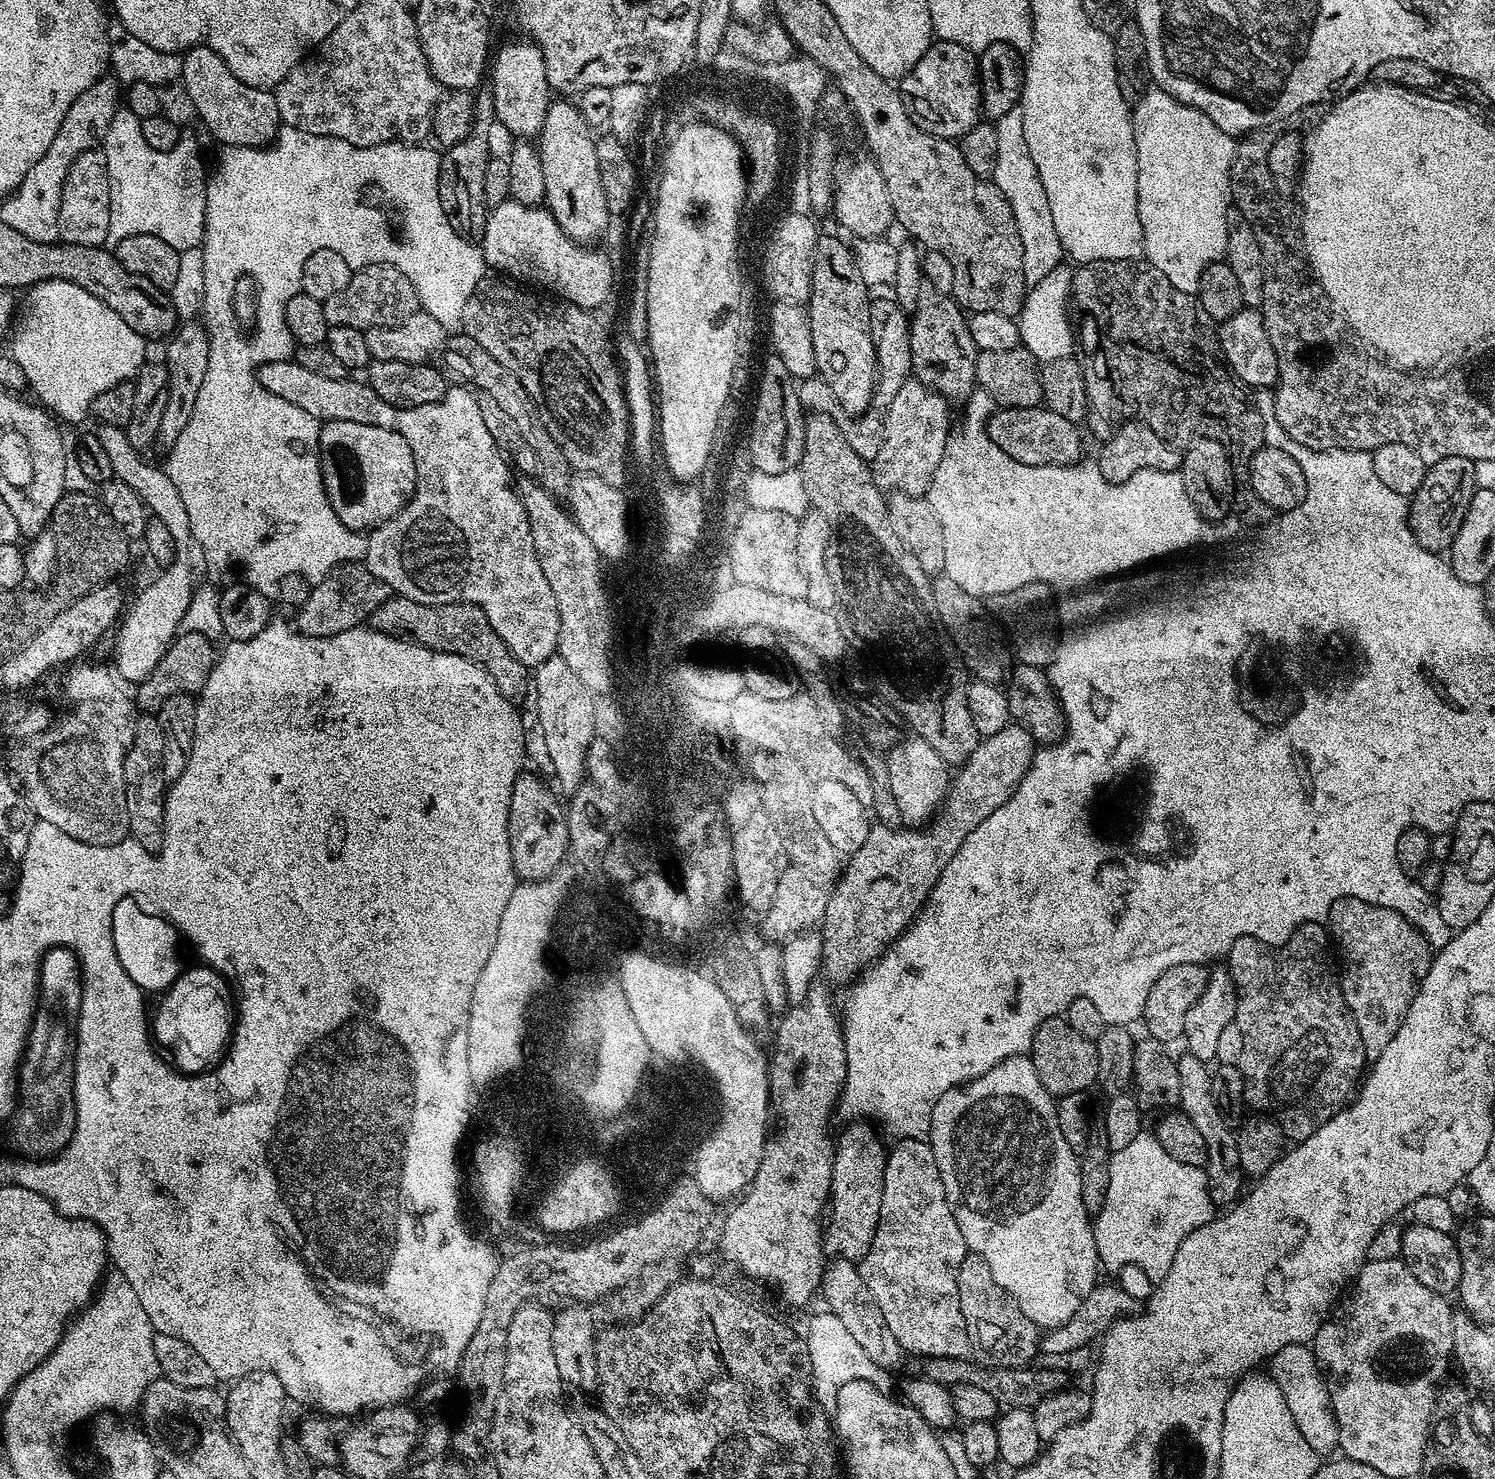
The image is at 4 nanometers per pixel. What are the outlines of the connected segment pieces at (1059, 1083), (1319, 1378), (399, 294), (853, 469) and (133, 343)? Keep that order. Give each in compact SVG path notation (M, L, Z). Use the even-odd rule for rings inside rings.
M1063 1015L1052 1016L1038 1026L1032 1039L1030 1059L1038 1078L1042 1078L1042 1086L1046 1086L1053 1098L1088 1092L1097 1083L1099 1060L1096 1045L1093 1041L1082 1038L1082 1034L1071 1028Z
M1303 1344L1286 1346L1271 1357L1271 1364L1270 1375L1272 1381L1282 1390L1288 1415L1296 1423L1296 1428L1302 1434L1302 1438L1306 1438L1308 1446L1316 1454L1332 1451L1332 1453L1335 1453L1340 1443L1336 1415L1332 1413L1325 1379L1311 1347Z
M367 264L357 269L347 283L346 290L339 291L323 301L329 327L351 326L360 331L398 326L419 311L417 290L401 271L389 264Z
M813 411L805 419L804 457L800 460L798 471L804 475L804 481L809 486L824 484L820 488L820 500L824 503L822 511L826 516L845 511L851 521L865 523L868 519L872 519L875 512L884 516L888 514L886 496L877 496L876 486L872 484L869 461L854 454L854 449L850 446L850 442L846 442L835 415L832 417L828 412ZM852 484L864 485L855 488Z
M52 279L27 289L26 296L26 312L12 340L10 355L22 367L27 385L32 386L35 394L42 399L38 399L41 405L61 421L82 417L91 397L127 381L126 370L136 372L143 365L142 353L148 347L144 337L132 330L110 306L80 286L62 279Z

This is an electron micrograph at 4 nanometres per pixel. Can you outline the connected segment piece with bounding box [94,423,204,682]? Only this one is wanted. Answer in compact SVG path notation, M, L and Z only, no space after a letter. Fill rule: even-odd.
M101 423L95 429L94 434L99 438L102 446L105 447L106 454L109 455L110 466L113 477L122 482L126 482L130 486L130 490L134 490L134 494L138 494L138 498L142 498L145 508L158 522L162 522L166 526L166 530L170 530L170 538L174 538L174 558L172 563L163 569L164 572L157 580L152 580L140 593L136 596L136 601L131 601L130 607L123 615L122 621L119 623L116 636L116 668L114 672L121 681L139 682L147 678L150 670L154 670L154 666L158 666L158 662L162 658L162 654L166 654L166 650L172 645L178 633L181 631L183 616L186 614L187 607L190 606L192 593L198 587L196 580L196 564L198 566L204 564L204 552L200 549L200 544L194 538L192 527L190 526L190 514L186 514L186 505L183 504L181 496L178 494L178 486L174 486L174 482L170 482L170 476L163 468L154 468L143 458L141 453L130 444L126 436L125 429L121 426L114 426Z

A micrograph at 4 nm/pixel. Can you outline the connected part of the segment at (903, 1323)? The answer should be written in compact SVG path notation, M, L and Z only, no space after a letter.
M897 1139L891 1145L892 1155L889 1158L892 1164L885 1164L884 1168L884 1189L882 1190L882 1210L880 1211L880 1220L874 1234L874 1242L870 1250L864 1255L862 1263L859 1265L860 1275L863 1276L866 1287L873 1295L874 1302L878 1309L882 1310L882 1315L886 1318L887 1325L890 1326L891 1333L897 1338L903 1351L916 1358L946 1358L954 1360L963 1360L972 1352L972 1343L966 1330L966 1322L962 1314L962 1306L958 1302L958 1270L962 1266L964 1257L969 1254L966 1242L962 1238L962 1230L958 1230L958 1222L952 1213L952 1204L948 1200L946 1190L942 1186L942 1178L938 1174L938 1162L934 1158L934 1150L927 1139L919 1140Z

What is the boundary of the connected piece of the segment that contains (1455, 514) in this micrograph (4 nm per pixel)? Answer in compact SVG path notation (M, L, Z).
M1447 456L1427 469L1421 486L1410 500L1410 525L1417 542L1428 552L1444 554L1451 549L1462 526L1468 503L1476 493L1475 466L1477 461Z

